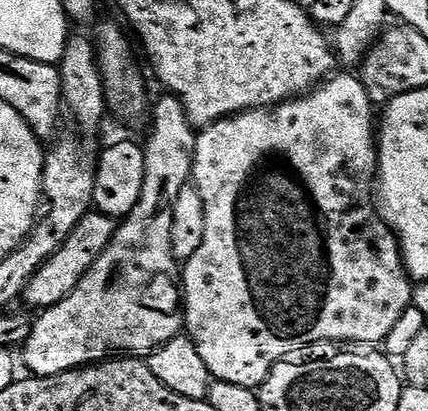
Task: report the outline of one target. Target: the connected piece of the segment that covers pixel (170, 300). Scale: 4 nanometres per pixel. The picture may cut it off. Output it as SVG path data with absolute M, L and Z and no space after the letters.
M165 94L161 101L151 108L153 129L149 132L149 141L144 141L145 177L143 194L131 214L118 223L117 233L111 238L107 250L87 270L87 274L55 306L44 309L41 317L33 320L33 329L26 338L23 351L23 364L35 376L50 376L94 363L102 354L148 354L171 338L183 332L183 288L179 283L179 262L173 257L171 246L171 218L175 210L175 201L179 190L190 183L193 175L193 151L197 145L198 133L190 124L181 101L172 94Z

